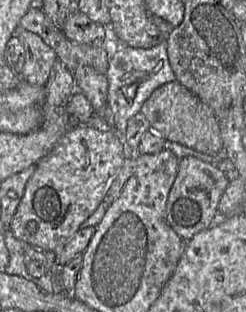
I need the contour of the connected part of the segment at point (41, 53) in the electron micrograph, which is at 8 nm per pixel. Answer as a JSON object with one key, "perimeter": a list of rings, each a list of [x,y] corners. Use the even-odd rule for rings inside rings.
{"perimeter":[[[18,28],[17,34],[25,50],[25,63],[20,76],[31,85],[44,86],[58,59],[55,51],[33,32]]]}

